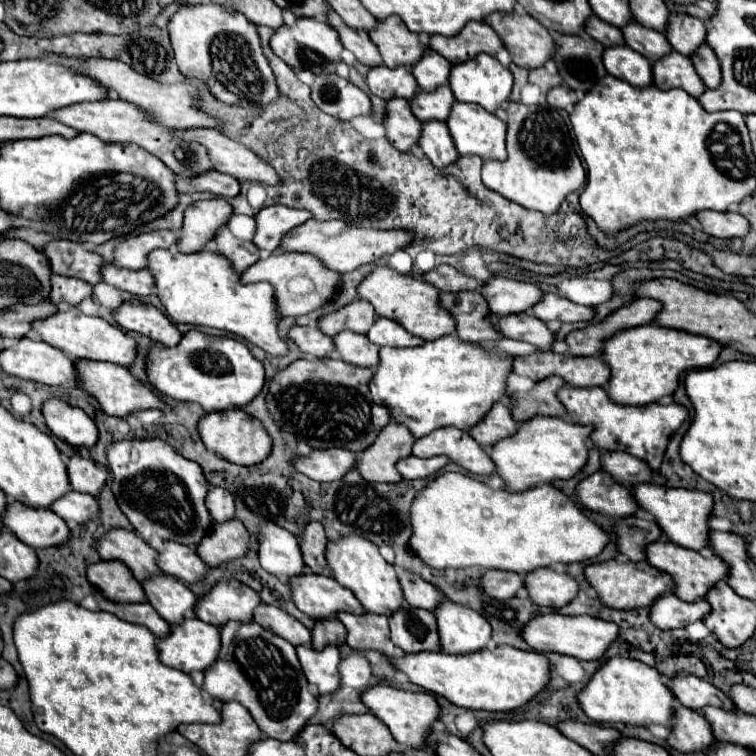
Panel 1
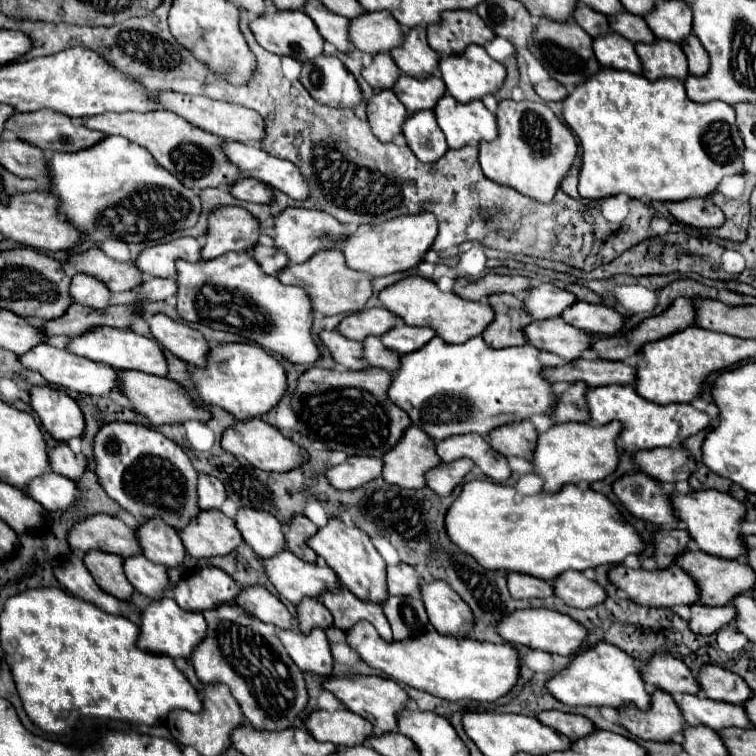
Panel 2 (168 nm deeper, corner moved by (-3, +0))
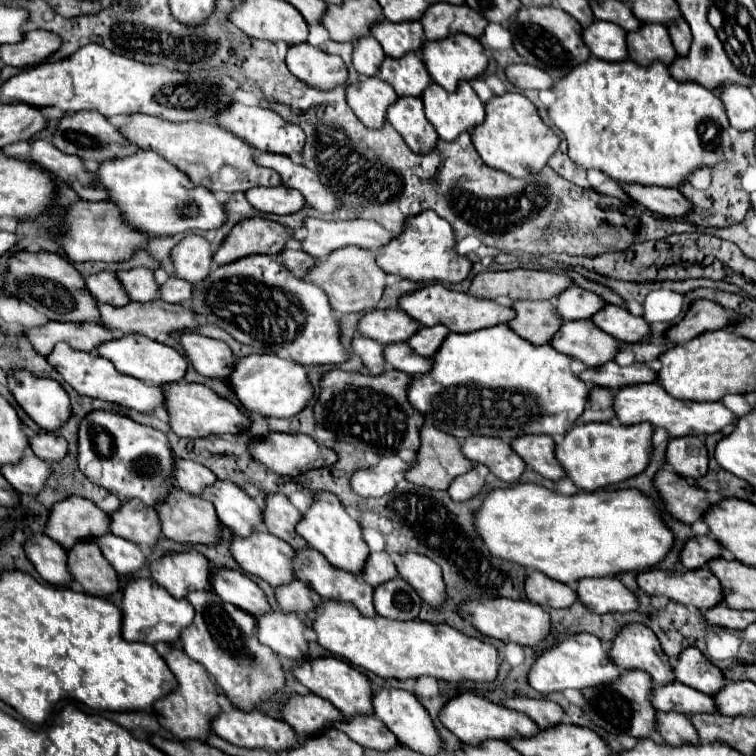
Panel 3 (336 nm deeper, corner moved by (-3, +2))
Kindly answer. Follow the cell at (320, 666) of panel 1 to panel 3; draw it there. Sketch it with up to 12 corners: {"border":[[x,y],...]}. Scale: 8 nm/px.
{"border":[[258,615],[258,639],[292,661],[310,657],[304,621]]}

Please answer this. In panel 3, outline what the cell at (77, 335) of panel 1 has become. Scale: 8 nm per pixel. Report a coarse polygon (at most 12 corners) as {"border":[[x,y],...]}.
{"border":[[140,333],[100,343],[96,355],[152,385],[182,381],[174,347]]}

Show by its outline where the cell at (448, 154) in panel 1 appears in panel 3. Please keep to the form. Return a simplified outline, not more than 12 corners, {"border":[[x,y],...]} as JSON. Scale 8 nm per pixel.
{"border":[[400,97],[388,121],[414,153],[430,153],[440,139],[420,97]]}

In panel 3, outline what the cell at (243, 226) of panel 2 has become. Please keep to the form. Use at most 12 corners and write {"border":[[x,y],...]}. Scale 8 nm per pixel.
{"border":[[266,217],[232,227],[212,259],[232,263],[254,253],[276,255],[290,235]]}

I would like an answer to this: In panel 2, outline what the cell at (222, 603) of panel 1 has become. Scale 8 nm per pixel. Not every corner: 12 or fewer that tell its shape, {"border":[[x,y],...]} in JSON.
{"border":[[218,567],[186,573],[172,599],[186,611],[234,603],[240,587]]}

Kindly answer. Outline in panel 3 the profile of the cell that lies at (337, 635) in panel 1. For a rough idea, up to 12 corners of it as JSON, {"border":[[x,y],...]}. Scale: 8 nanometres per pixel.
{"border":[[298,579],[278,587],[284,613],[314,613],[322,597]]}

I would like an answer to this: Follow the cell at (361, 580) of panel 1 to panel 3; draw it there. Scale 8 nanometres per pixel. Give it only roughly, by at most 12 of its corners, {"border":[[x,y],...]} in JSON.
{"border":[[332,493],[296,525],[332,567],[362,575],[370,549]]}

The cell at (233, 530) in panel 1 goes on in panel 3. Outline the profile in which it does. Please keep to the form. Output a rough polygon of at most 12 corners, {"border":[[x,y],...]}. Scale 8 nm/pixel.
{"border":[[172,491],[156,507],[164,537],[218,545],[222,523],[204,497]]}

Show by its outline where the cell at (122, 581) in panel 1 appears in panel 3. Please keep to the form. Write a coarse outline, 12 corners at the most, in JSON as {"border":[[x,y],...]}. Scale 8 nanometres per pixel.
{"border":[[96,541],[68,551],[70,571],[86,593],[108,597],[118,573]]}

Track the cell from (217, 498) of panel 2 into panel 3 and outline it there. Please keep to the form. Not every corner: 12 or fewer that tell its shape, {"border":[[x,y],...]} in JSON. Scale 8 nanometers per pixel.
{"border":[[176,461],[176,485],[202,495],[216,475],[194,461]]}

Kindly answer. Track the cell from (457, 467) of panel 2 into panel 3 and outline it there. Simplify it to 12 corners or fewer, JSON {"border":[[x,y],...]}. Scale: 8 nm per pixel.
{"border":[[474,463],[446,491],[456,501],[470,499],[482,489],[488,469]]}

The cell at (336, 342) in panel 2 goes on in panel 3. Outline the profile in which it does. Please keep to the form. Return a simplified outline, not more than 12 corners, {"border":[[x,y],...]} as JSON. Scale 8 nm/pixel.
{"border":[[354,337],[352,351],[372,375],[384,369],[382,345],[368,337]]}

